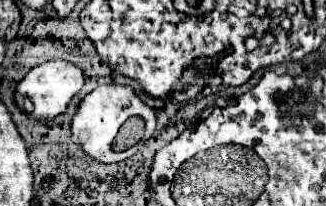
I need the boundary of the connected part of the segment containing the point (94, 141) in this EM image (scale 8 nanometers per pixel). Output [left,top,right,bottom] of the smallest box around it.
[70,84,156,164]

